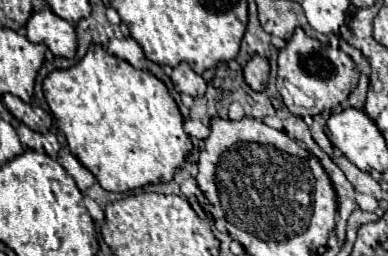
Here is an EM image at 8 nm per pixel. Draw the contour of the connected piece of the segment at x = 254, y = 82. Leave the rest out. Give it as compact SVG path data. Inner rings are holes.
M259 55L251 57L243 73L245 73L245 81L253 91L265 91L269 81L269 63L265 57L259 57Z

